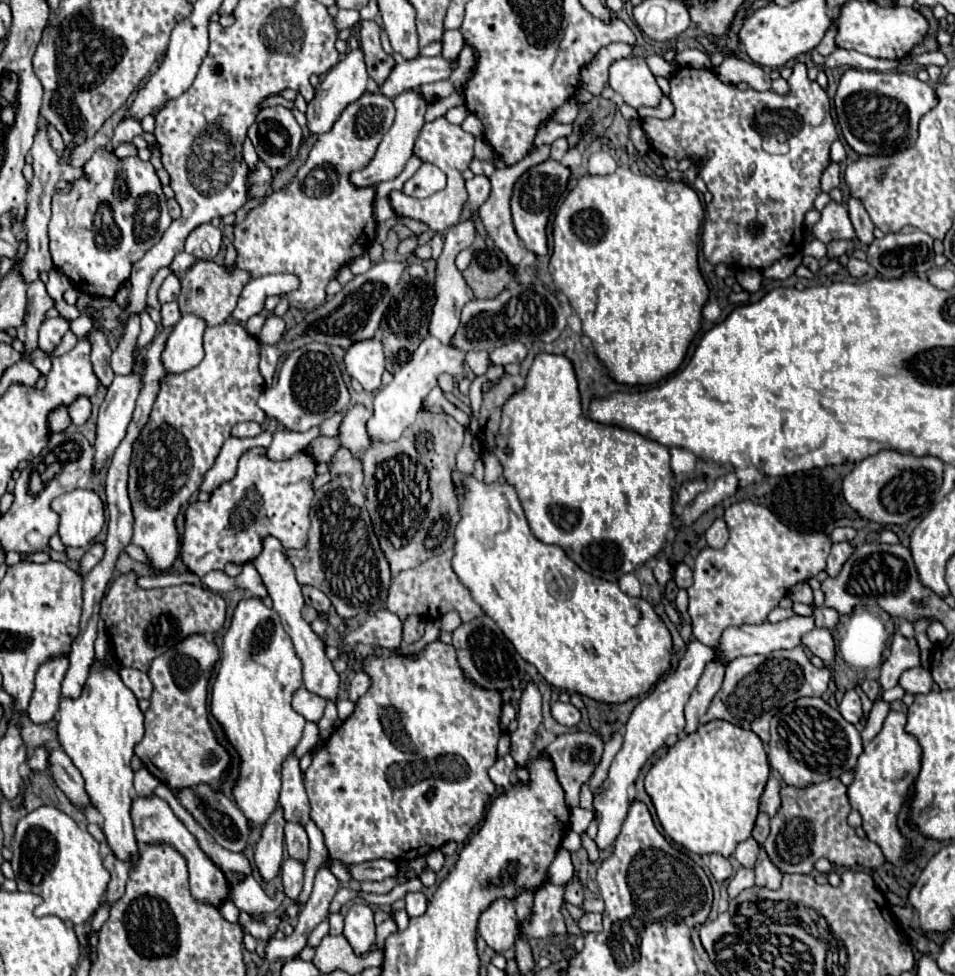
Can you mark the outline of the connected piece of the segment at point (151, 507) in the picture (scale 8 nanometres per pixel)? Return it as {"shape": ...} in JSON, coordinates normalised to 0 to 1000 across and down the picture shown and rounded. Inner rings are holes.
{"shape":[[[237,329],[226,335],[218,335],[214,339],[214,360],[216,366],[209,374],[199,380],[186,384],[174,384],[168,394],[168,403],[161,411],[155,433],[151,435],[147,450],[140,454],[140,466],[136,474],[134,489],[134,505],[140,524],[140,550],[138,556],[149,560],[155,571],[155,581],[161,587],[170,587],[178,583],[186,571],[188,550],[182,538],[182,532],[193,515],[207,503],[207,497],[214,485],[222,478],[232,454],[241,448],[241,440],[251,431],[276,431],[276,421],[268,417],[268,409],[276,401],[276,388],[270,380],[272,370],[272,353],[270,347],[264,345],[251,331]]]}

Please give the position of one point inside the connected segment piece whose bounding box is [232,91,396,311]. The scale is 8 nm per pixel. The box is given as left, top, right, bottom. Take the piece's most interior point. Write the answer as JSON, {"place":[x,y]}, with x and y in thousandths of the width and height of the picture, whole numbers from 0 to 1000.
{"place":[332,228]}

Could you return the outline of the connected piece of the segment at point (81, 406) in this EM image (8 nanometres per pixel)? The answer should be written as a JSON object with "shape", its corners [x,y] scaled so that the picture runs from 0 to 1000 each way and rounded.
{"shape":[[[92,407],[80,409],[71,417],[71,425],[75,429],[75,435],[88,435],[92,431],[92,427],[94,427],[94,419],[96,419],[96,415],[94,415],[94,409]]]}

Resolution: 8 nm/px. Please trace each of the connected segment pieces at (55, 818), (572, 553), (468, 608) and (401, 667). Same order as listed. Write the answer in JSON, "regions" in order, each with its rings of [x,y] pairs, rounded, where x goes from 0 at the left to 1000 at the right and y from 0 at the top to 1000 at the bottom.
{"regions":[[[[46,825],[25,835],[13,858],[13,872],[19,911],[44,919],[44,925],[36,931],[40,940],[59,938],[69,946],[86,948],[98,938],[113,907],[113,892],[105,882],[105,864],[69,833]]],[[[565,362],[561,364],[553,384],[551,384],[551,392],[547,399],[542,399],[526,417],[526,431],[524,431],[524,442],[519,446],[519,460],[517,466],[521,468],[524,476],[528,478],[528,491],[530,495],[534,495],[545,511],[545,517],[551,526],[551,532],[555,536],[557,546],[568,554],[568,556],[578,556],[591,563],[591,567],[595,569],[595,573],[599,573],[609,585],[635,593],[635,595],[647,595],[653,587],[664,585],[666,581],[674,579],[679,573],[685,573],[689,567],[693,567],[695,556],[697,556],[697,546],[704,540],[704,481],[702,481],[702,464],[699,458],[672,448],[670,444],[662,442],[662,440],[653,440],[653,438],[645,438],[645,435],[632,435],[626,433],[622,429],[618,429],[612,421],[609,421],[609,407],[605,401],[605,390],[603,390],[603,382],[601,382],[601,374],[595,366],[591,364],[580,364],[580,362]]],[[[469,563],[469,565],[448,573],[440,581],[419,585],[419,589],[410,595],[410,599],[406,603],[404,624],[415,628],[419,634],[423,634],[427,630],[440,630],[444,634],[461,634],[465,628],[469,628],[473,624],[477,624],[482,628],[484,636],[492,636],[498,630],[505,630],[505,622],[494,614],[492,606],[482,597],[480,589],[473,585],[473,577],[471,577],[473,569],[475,569],[475,565]]],[[[454,657],[444,661],[436,669],[436,673],[421,671],[419,665],[392,665],[392,669],[379,673],[379,690],[383,690],[390,698],[383,712],[379,712],[373,718],[371,731],[346,753],[346,757],[339,761],[339,765],[327,776],[327,784],[320,790],[320,813],[327,825],[327,841],[331,847],[339,853],[341,868],[348,880],[358,880],[360,884],[381,884],[390,880],[410,880],[410,882],[429,882],[436,878],[444,878],[454,870],[461,870],[469,862],[486,864],[488,858],[494,853],[494,849],[503,843],[507,837],[507,827],[511,819],[517,815],[519,804],[511,796],[511,788],[519,780],[519,763],[521,755],[526,753],[524,747],[524,728],[526,728],[526,712],[524,708],[511,708],[501,704],[496,698],[488,694],[484,688],[477,667],[473,661],[467,661],[463,657]]]]}

